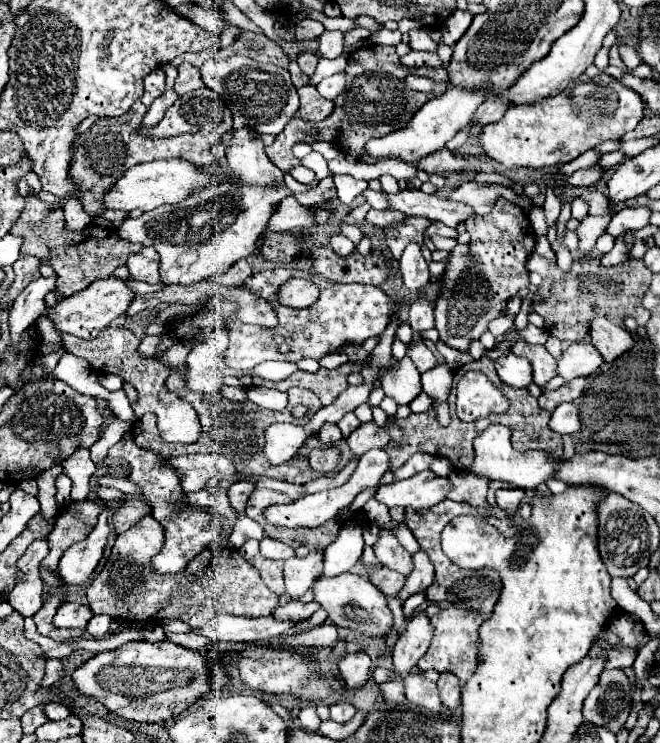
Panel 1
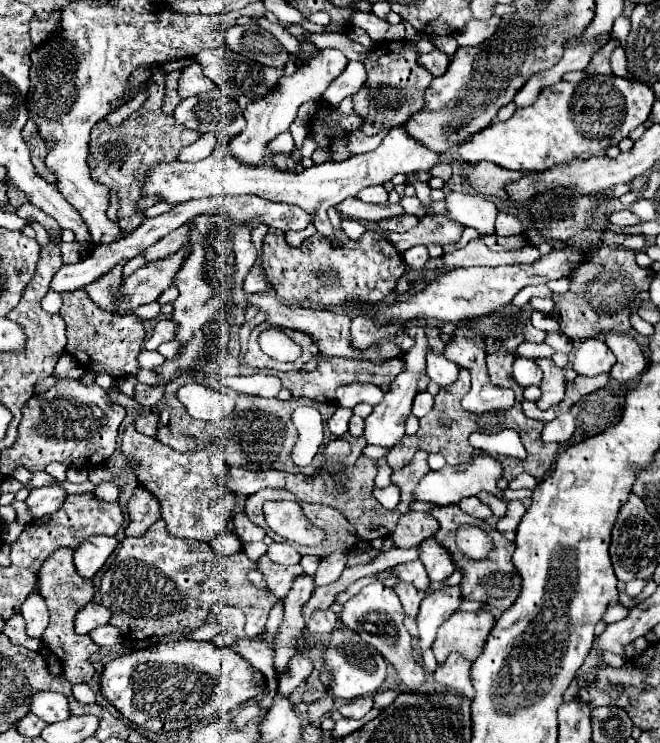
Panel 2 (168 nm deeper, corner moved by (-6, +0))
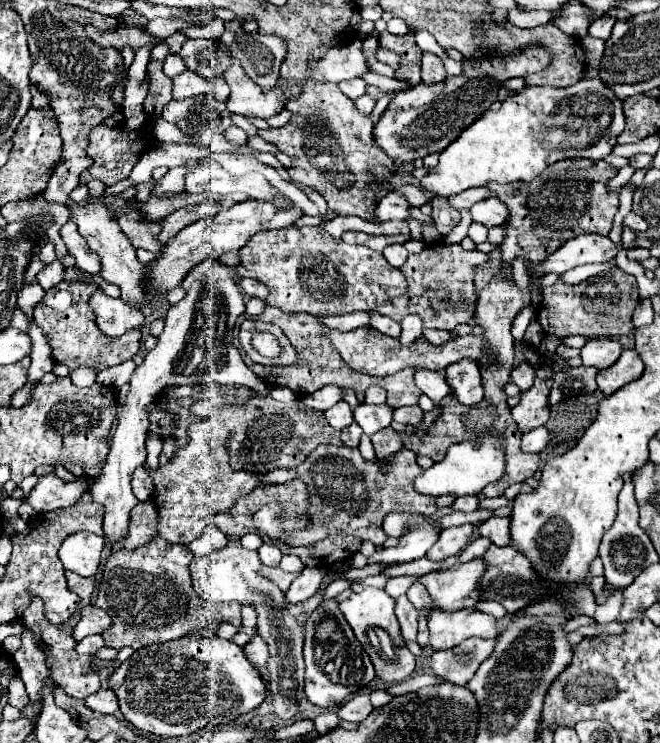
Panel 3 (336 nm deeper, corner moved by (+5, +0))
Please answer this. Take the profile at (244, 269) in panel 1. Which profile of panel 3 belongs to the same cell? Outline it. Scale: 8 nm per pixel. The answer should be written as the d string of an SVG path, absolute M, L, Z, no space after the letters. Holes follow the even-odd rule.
M243 278L243 280L239 282L239 286L241 286L243 294L247 294L247 296L257 296L257 298L261 298L261 300L265 300L265 298L269 296L269 288L267 288L263 282L259 282L259 280Z

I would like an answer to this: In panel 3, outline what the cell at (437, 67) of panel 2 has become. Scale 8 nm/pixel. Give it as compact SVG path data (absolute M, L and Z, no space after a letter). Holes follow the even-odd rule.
M425 52L421 64L421 76L423 76L423 84L439 84L441 80L447 78L447 72L443 68L443 62L435 54Z

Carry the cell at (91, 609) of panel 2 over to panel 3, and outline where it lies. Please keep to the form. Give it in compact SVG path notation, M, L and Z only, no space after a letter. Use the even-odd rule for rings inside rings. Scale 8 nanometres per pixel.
M87 606L81 610L81 620L79 624L75 626L75 640L83 640L85 636L91 636L91 634L103 634L109 626L111 626L111 618L107 616L107 612L99 610L97 606Z

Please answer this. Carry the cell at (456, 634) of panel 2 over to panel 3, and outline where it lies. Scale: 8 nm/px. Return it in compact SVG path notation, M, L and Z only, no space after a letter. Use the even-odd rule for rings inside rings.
M479 610L435 612L429 614L429 644L433 650L447 650L467 638L495 638L499 634L497 620Z

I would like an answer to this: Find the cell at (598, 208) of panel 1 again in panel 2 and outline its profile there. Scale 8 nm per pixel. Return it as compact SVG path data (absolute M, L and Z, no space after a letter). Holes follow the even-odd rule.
M620 210L620 212L614 212L612 216L610 216L610 220L612 220L612 224L620 224L620 226L632 226L632 224L638 224L640 220L630 212L630 210Z

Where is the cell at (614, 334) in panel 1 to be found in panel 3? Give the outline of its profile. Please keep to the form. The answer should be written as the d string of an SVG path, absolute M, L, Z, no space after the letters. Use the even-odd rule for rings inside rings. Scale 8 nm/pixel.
M623 350L621 358L613 366L609 366L597 374L597 384L599 384L599 390L603 392L603 396L611 396L625 384L637 380L641 374L643 374L643 362L641 362L639 354L635 350Z

